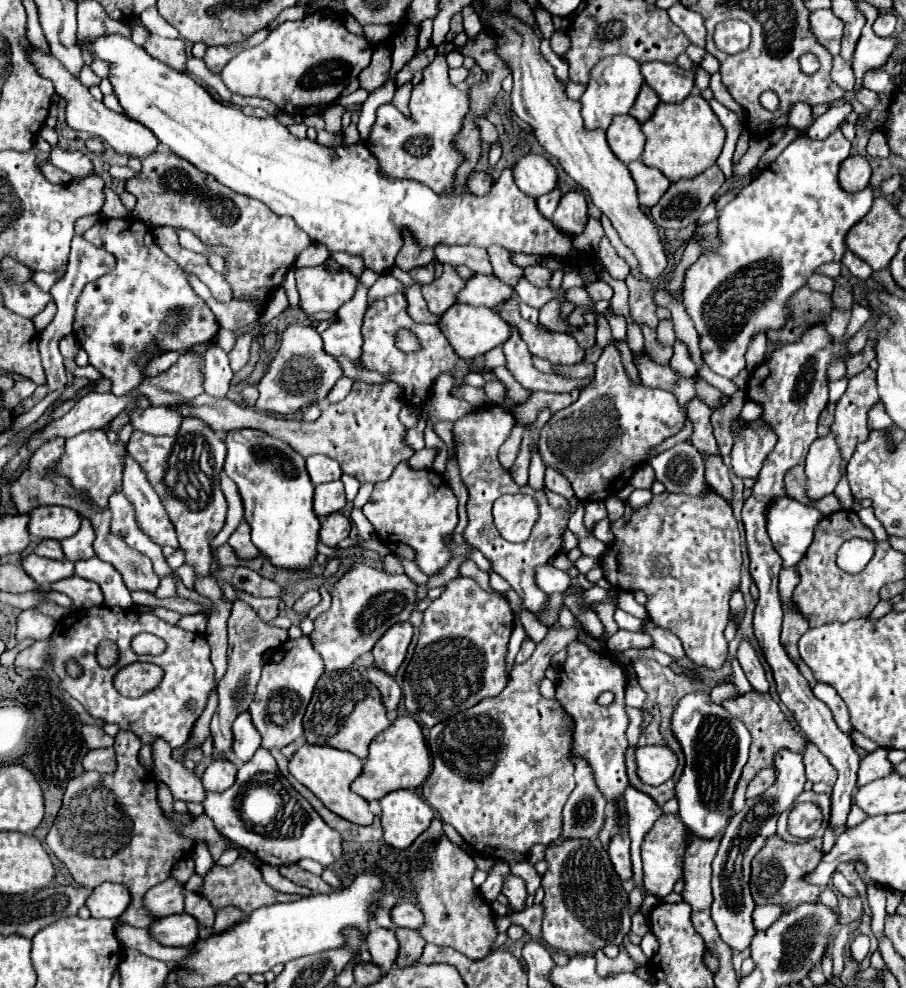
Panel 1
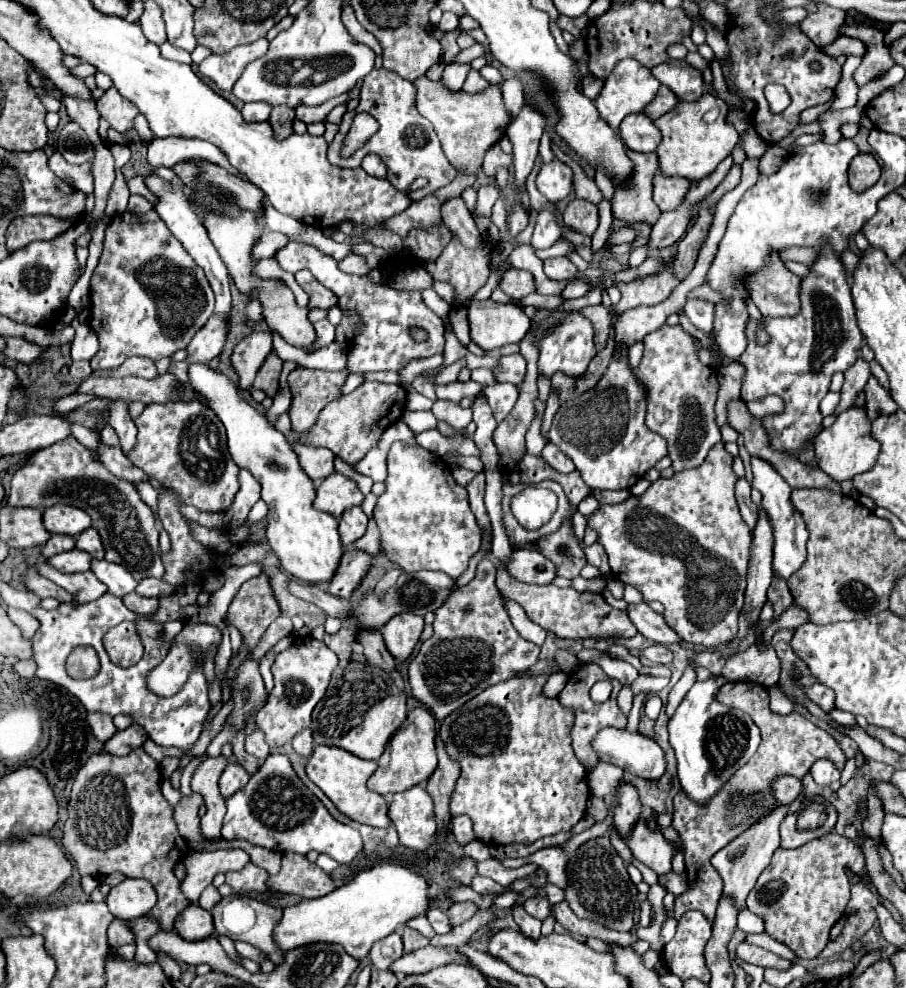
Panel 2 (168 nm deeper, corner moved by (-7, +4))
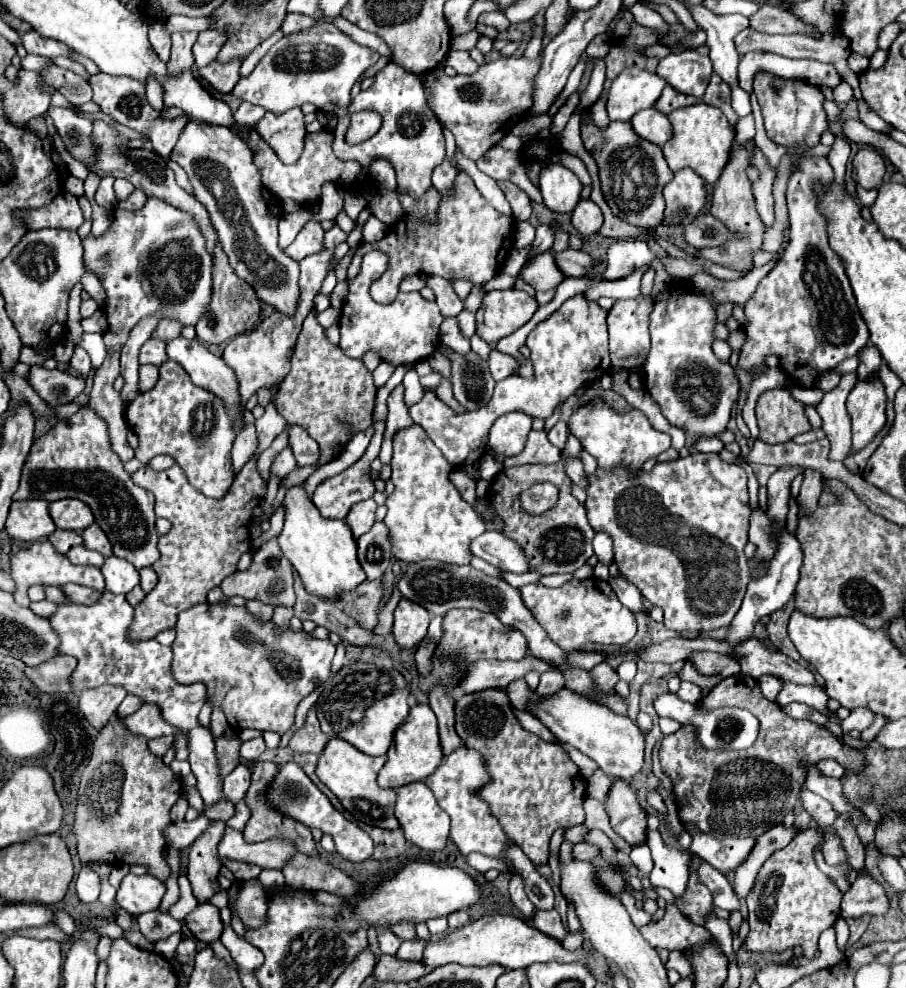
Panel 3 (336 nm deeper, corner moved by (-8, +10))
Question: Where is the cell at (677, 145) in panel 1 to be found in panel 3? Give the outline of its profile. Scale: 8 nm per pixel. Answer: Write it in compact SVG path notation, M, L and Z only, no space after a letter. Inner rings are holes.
M696 103L688 107L680 107L668 115L672 123L672 139L664 143L664 157L668 161L668 167L672 171L680 171L684 167L694 169L706 183L716 183L720 177L720 171L728 163L730 147L734 141L734 127L728 123L728 119L722 115L720 109L706 105L706 103Z

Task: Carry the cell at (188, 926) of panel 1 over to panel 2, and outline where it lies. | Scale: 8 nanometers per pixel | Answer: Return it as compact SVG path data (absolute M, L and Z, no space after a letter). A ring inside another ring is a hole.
M189 905L175 921L175 931L187 941L203 941L213 935L213 917L199 905Z

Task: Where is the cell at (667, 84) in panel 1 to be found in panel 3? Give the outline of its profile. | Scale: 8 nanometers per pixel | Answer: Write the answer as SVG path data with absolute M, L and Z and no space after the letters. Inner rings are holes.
M686 49L660 59L656 73L676 91L702 99L712 75L712 61L708 55Z

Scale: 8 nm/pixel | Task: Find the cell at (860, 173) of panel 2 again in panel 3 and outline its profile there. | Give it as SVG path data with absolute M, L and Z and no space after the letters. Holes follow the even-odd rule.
M872 147L860 149L856 153L852 165L856 171L856 183L862 185L864 189L872 189L882 183L884 173L886 173L886 165L884 165L882 155L876 149L872 149Z

